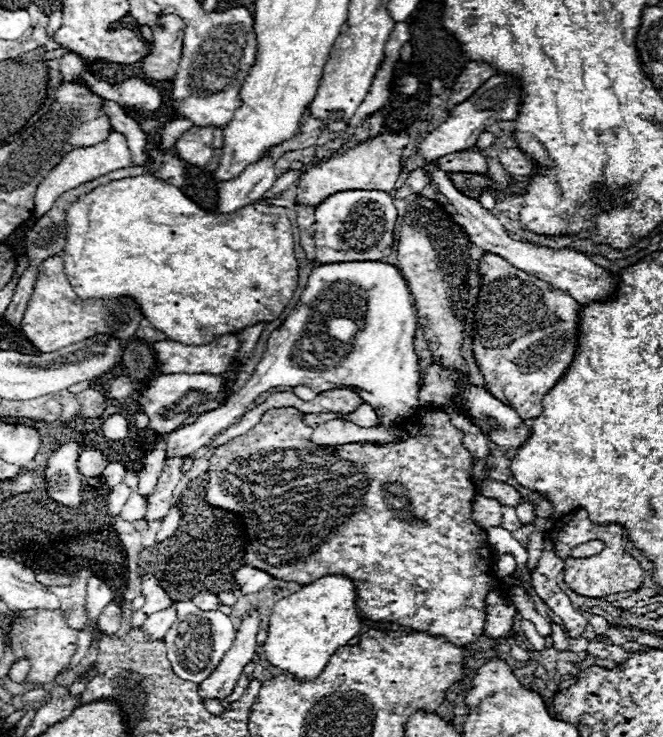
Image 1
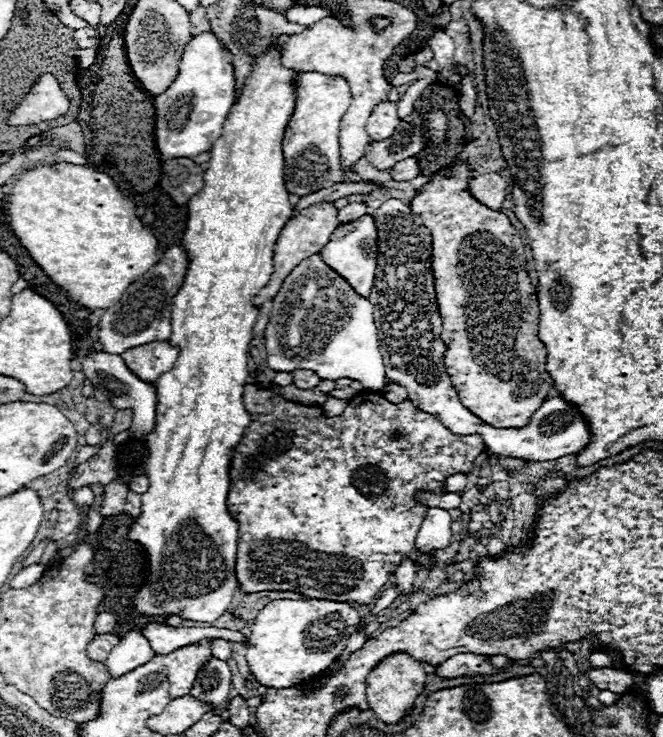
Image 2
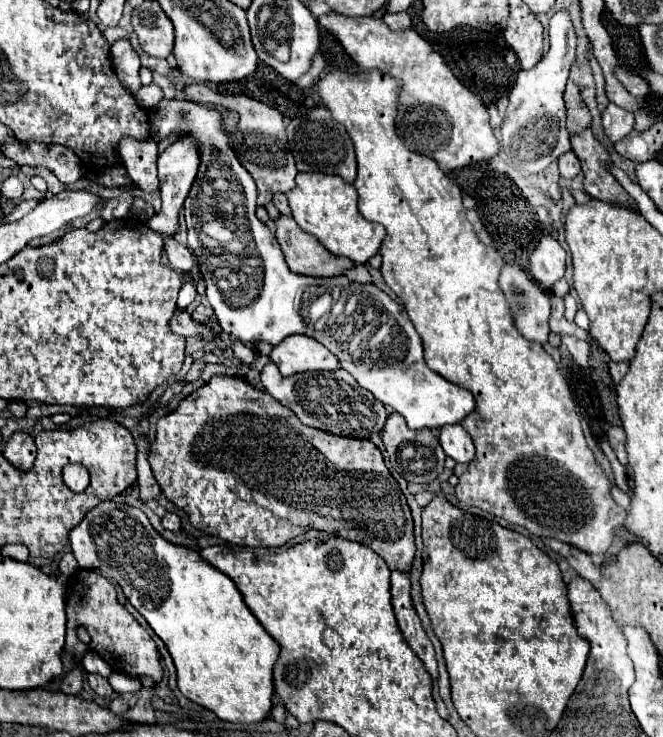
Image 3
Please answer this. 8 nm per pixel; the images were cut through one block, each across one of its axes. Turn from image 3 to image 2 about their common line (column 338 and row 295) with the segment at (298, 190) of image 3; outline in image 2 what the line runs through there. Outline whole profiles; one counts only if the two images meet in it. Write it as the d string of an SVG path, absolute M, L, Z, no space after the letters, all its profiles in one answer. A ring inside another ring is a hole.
M278 38L270 44L270 48L258 56L252 62L250 68L250 76L244 82L244 90L238 96L238 100L232 104L228 120L224 124L224 132L220 136L220 140L216 140L216 144L210 148L210 160L208 160L208 168L204 172L204 188L192 196L192 200L188 202L188 222L186 222L186 232L184 232L184 248L188 248L188 254L192 256L192 264L188 266L188 276L184 278L184 288L180 288L174 306L172 306L172 336L170 336L170 344L180 346L180 356L174 362L172 370L168 370L166 374L162 374L154 386L158 392L158 404L156 404L156 428L154 432L148 436L148 446L150 446L150 458L148 464L144 464L146 476L150 480L150 488L148 492L142 494L142 512L136 518L136 522L132 524L128 538L134 542L140 542L150 558L150 576L148 576L148 586L144 586L136 596L134 596L134 608L140 614L146 616L162 616L162 614L178 614L184 616L186 620L196 620L196 622L214 622L216 618L220 618L228 604L234 598L234 592L240 588L238 578L236 578L236 570L234 570L234 560L236 560L236 544L238 544L238 524L236 520L228 514L228 506L226 506L226 498L228 498L228 488L230 488L230 476L228 476L228 468L230 468L230 456L236 448L236 444L240 442L246 426L250 424L250 414L246 412L244 404L242 404L242 392L246 386L246 376L248 376L248 346L252 340L252 328L258 320L258 306L252 304L254 296L264 288L264 284L268 284L272 272L274 272L274 264L272 264L272 254L274 254L274 244L278 240L280 230L284 228L286 220L294 214L294 206L288 200L288 190L284 184L284 152L282 152L282 140L284 140L284 132L286 126L294 114L294 106L296 106L296 78L300 72L284 68L282 66L282 52L276 48Z

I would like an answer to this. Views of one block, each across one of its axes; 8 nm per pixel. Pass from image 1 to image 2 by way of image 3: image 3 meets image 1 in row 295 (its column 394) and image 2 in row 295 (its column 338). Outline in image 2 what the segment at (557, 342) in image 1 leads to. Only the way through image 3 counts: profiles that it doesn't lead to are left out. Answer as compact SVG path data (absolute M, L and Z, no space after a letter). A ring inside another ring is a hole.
M460 164L452 176L438 176L434 178L430 184L426 184L422 188L422 192L412 200L412 212L416 212L424 226L430 230L432 234L432 268L434 268L434 288L436 288L436 298L438 298L438 312L442 316L442 340L448 346L446 352L446 372L452 376L456 390L460 392L460 400L462 404L470 410L476 412L476 416L480 416L480 420L492 424L492 426L500 426L500 428L522 428L524 422L530 420L532 412L536 412L536 408L540 408L540 404L546 400L548 390L554 386L552 378L548 376L544 364L546 364L546 346L540 342L538 338L538 300L536 300L536 288L530 282L528 270L526 270L526 256L524 256L524 242L520 232L510 224L508 216L496 210L490 210L488 206L480 204L478 200L474 200L468 192L468 180L472 180L468 176L468 166Z

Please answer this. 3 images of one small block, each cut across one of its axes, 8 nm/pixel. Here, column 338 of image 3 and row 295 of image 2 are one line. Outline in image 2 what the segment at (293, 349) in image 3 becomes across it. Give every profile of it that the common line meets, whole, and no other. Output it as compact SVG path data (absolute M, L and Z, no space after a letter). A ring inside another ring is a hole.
M370 214L362 216L360 220L352 220L346 224L340 224L336 232L330 236L330 242L320 250L320 258L330 266L340 272L360 292L362 296L368 296L374 284L374 272L376 272L376 256L378 256L378 234L376 234L376 224Z

